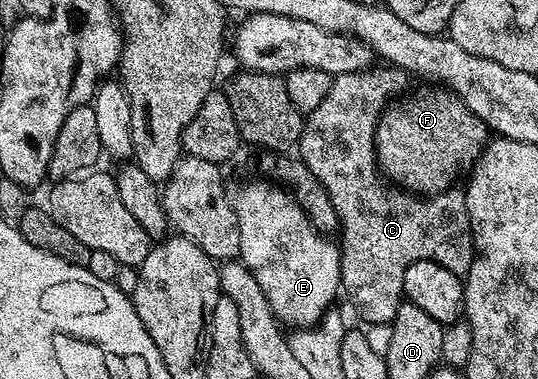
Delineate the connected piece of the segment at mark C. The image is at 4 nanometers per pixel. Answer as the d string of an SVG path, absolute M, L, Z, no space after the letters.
M372 66L364 72L350 72L334 77L329 94L325 94L325 102L321 102L317 110L306 113L303 133L297 145L298 159L319 179L325 194L329 194L329 202L333 202L333 210L337 210L341 292L344 297L347 295L351 299L364 325L391 323L401 303L405 270L409 270L413 262L432 260L463 278L471 269L475 257L467 202L462 191L448 190L438 192L436 196L420 196L385 182L381 175L379 163L375 160L375 127L380 112L396 97L408 91L409 76L402 68L379 67L383 68Z

